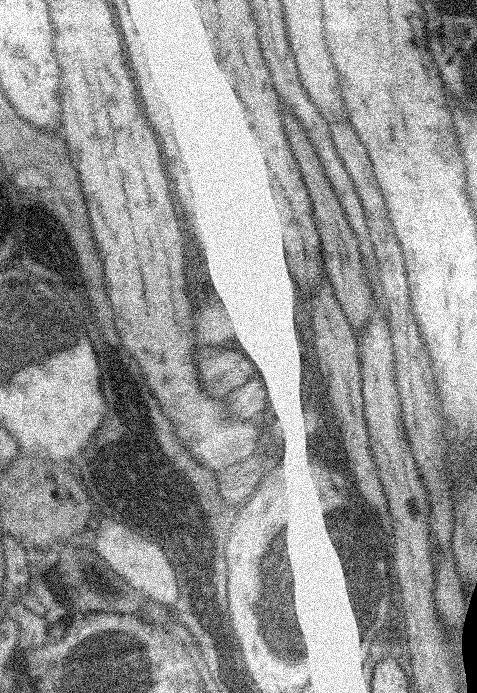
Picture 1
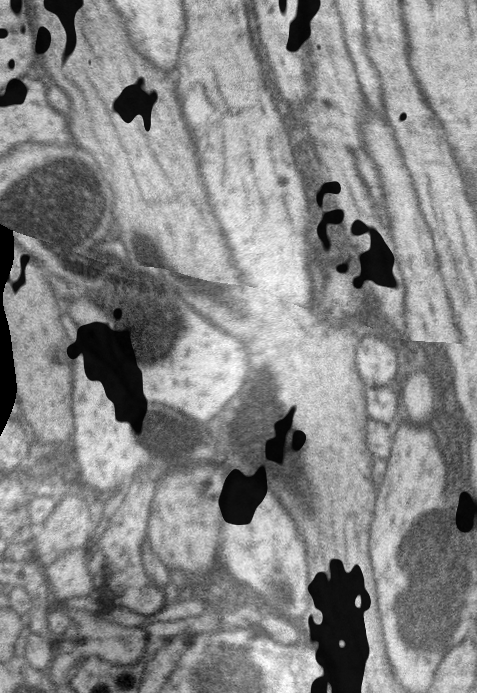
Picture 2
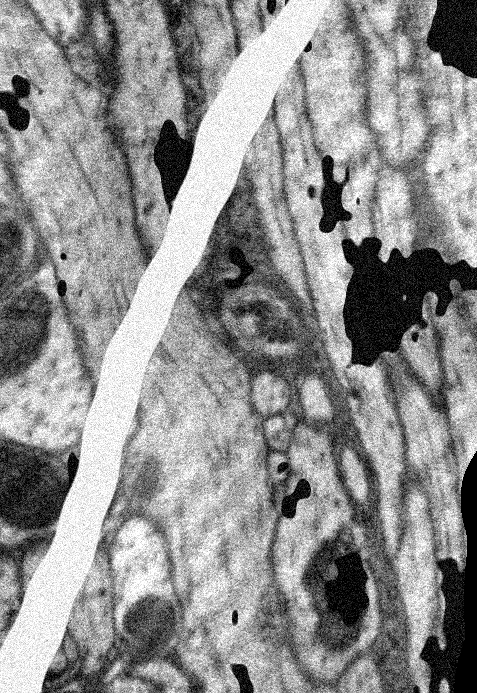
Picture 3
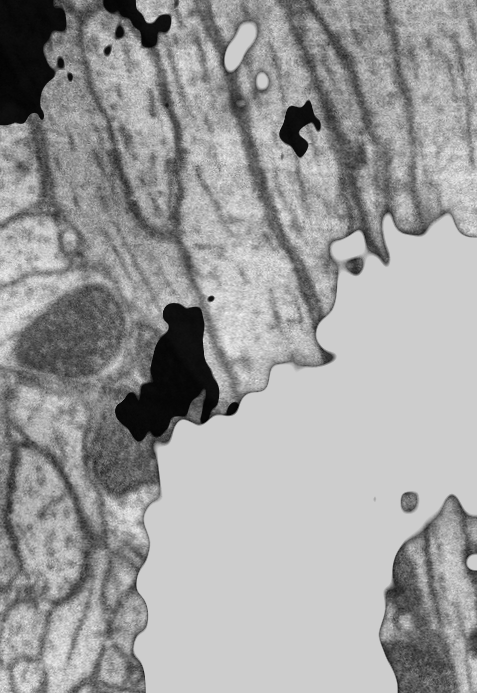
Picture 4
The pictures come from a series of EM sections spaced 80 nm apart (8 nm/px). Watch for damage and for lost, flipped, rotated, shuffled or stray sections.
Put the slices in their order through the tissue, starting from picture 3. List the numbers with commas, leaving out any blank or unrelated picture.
3, 2, 4, 1

